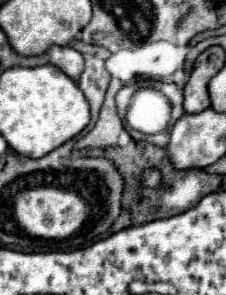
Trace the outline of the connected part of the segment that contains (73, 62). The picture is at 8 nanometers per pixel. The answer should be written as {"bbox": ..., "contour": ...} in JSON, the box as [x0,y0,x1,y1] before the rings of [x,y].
{"bbox":[49,45,83,79],"contour":[[[53,45],[49,51],[49,61],[53,65],[57,65],[65,75],[69,75],[71,79],[77,79],[81,73],[83,73],[83,55],[79,51],[75,51],[73,47],[59,47],[59,45]]]}

